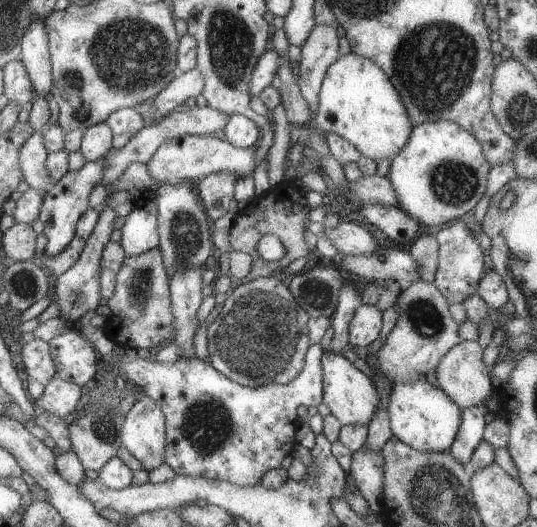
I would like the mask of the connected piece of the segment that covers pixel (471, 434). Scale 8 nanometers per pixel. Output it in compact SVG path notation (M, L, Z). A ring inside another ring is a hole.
M482 407L464 408L461 412L459 428L449 447L449 454L461 462L463 468L468 468L469 459L475 446L481 442L481 433L485 425L483 419L485 411Z

